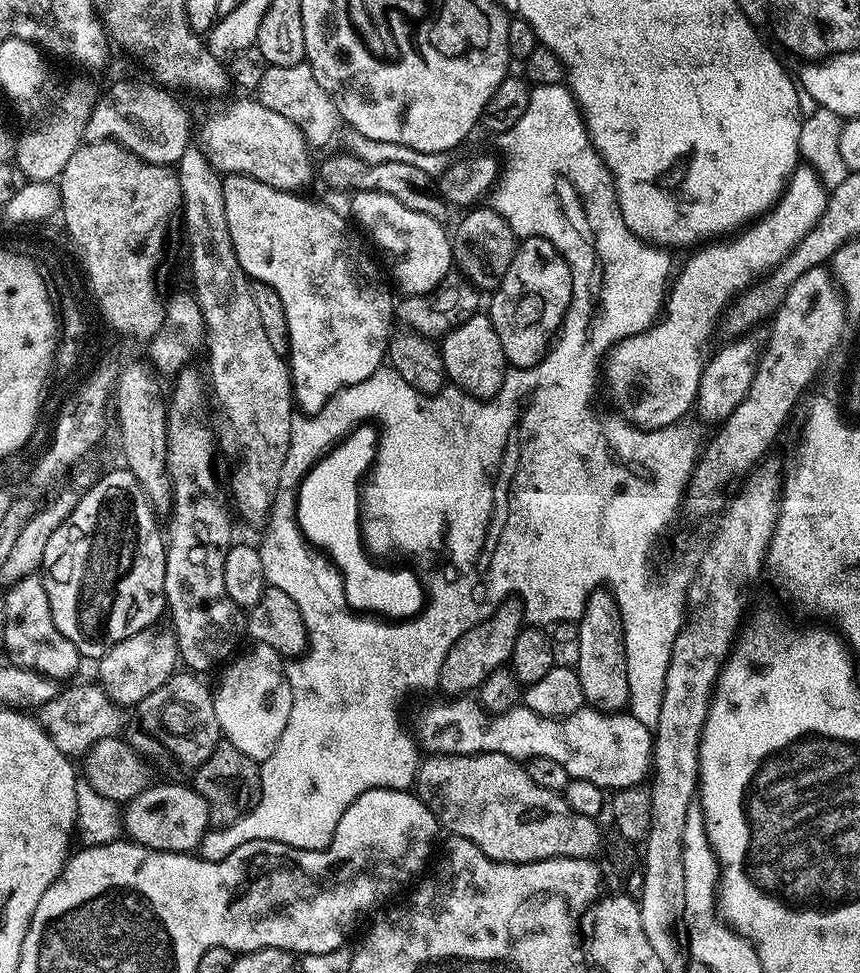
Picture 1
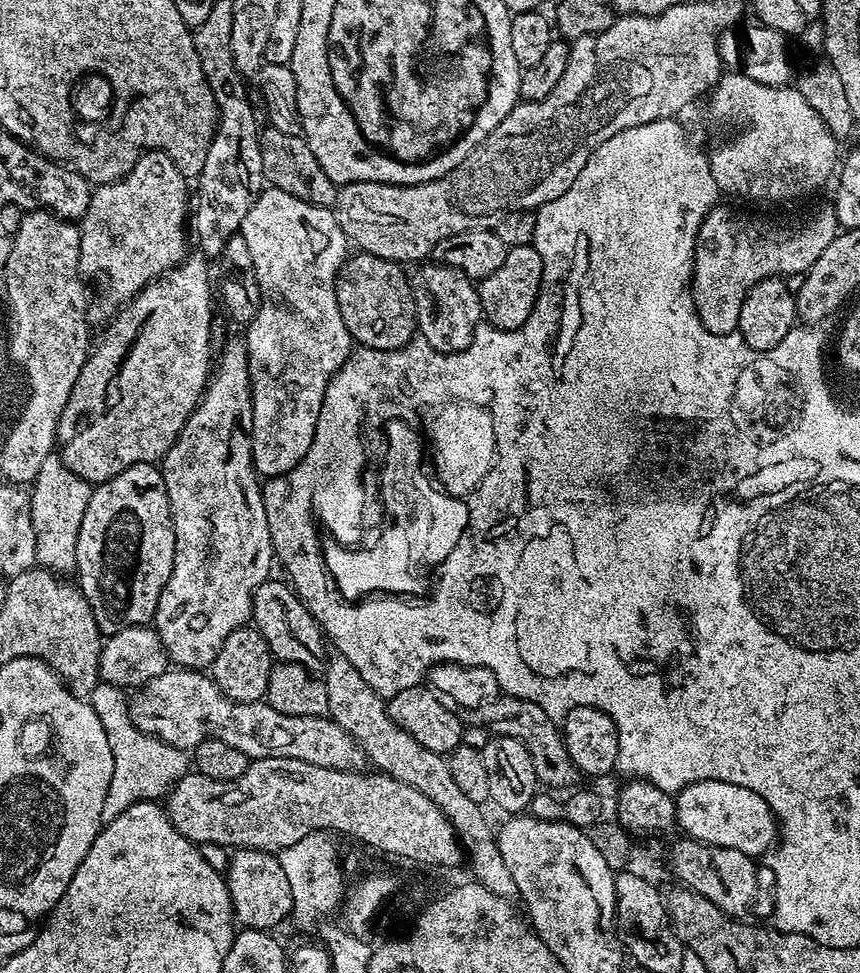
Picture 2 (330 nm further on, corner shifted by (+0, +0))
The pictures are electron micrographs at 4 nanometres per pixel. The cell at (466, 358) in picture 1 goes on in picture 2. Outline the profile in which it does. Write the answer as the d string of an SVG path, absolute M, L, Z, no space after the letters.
M424 262L417 268L420 269L416 273L411 273L410 283L419 335L439 352L466 350L474 339L474 330L482 323L477 285L462 270L445 264Z

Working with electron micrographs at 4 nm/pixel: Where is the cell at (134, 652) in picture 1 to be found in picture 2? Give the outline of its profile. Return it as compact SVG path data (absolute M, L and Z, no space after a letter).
M243 339L228 340L224 344L224 349L220 352L220 357L215 357L214 367L208 377L200 402L193 410L188 421L184 423L184 428L180 431L180 436L172 443L172 447L164 453L162 457L162 471L164 474L164 489L168 495L168 515L172 517L172 533L174 534L174 564L172 573L158 598L156 607L156 619L154 627L162 646L166 650L169 661L176 668L187 668L189 670L211 669L214 658L218 658L218 650L222 650L222 642L230 638L230 634L235 628L241 627L252 615L252 595L258 586L262 586L264 580L269 579L268 572L274 568L274 553L272 550L272 539L270 538L270 526L266 522L266 510L264 509L264 497L261 495L262 488L258 481L258 473L252 467L252 383L248 377L248 346Z

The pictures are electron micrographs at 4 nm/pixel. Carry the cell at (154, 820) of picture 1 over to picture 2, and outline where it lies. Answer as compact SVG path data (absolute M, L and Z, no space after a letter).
M237 848L231 853L226 869L228 893L234 905L234 916L248 930L276 930L287 916L293 915L290 881L282 871L279 855L262 850Z

